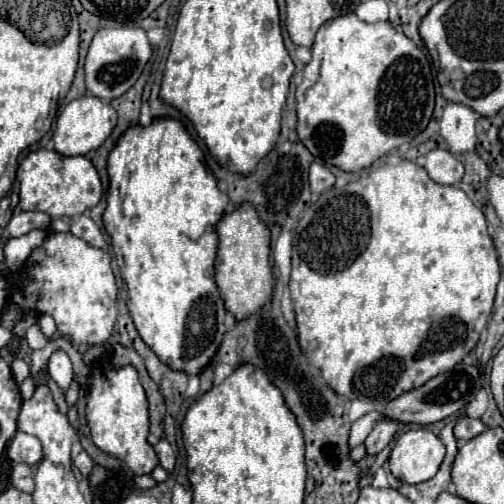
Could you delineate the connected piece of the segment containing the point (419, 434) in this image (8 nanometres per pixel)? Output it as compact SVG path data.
M410 429L396 439L388 463L400 481L416 485L438 473L444 453L444 443L432 431Z

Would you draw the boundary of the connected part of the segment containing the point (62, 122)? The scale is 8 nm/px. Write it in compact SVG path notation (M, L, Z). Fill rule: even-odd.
M84 95L80 99L74 99L64 107L64 111L58 117L54 131L56 151L66 157L88 155L90 151L96 151L104 143L104 139L112 133L114 125L116 125L116 111L108 103L102 103L94 95Z

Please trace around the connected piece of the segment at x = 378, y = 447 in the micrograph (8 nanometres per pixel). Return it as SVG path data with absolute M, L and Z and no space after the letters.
M380 419L376 423L376 427L372 429L372 433L366 437L364 445L366 445L366 453L368 455L378 455L394 437L396 433L396 427L398 423L396 421L386 421L386 419Z

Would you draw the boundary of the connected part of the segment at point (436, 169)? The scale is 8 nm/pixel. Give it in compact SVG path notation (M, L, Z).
M444 149L430 151L426 155L424 169L428 171L430 179L440 185L458 185L464 175L462 163L452 153L448 153Z

